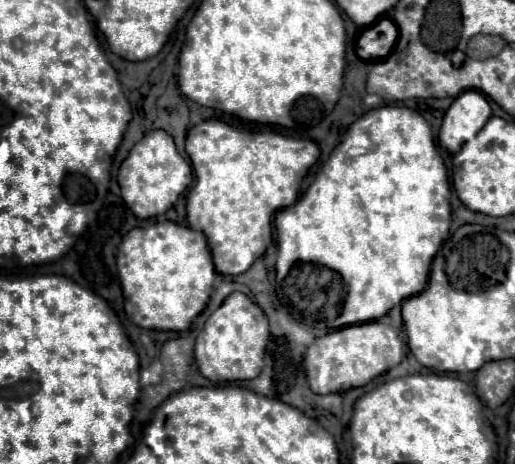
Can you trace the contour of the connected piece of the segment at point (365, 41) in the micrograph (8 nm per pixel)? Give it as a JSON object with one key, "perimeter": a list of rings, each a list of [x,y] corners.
{"perimeter":[[[383,17],[375,25],[371,25],[357,41],[357,55],[365,61],[383,59],[391,53],[397,43],[397,25]]]}

